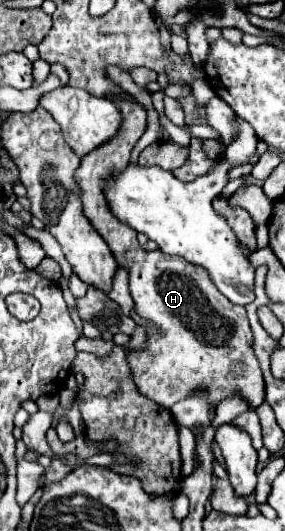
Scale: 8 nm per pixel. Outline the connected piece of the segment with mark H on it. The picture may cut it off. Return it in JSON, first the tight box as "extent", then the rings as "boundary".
{"extent":[75,100,265,410],"boundary":[[[127,100],[113,102],[123,114],[121,130],[113,140],[95,148],[81,160],[75,178],[83,190],[85,216],[111,246],[119,266],[129,270],[129,288],[137,314],[153,324],[153,330],[147,330],[145,348],[125,352],[133,380],[141,394],[165,408],[205,390],[211,394],[211,406],[215,408],[237,394],[249,404],[249,410],[257,410],[265,402],[265,382],[259,360],[251,350],[251,328],[245,308],[219,294],[203,268],[185,262],[185,258],[163,254],[161,250],[147,252],[139,248],[137,232],[125,222],[119,222],[119,218],[111,214],[107,198],[103,198],[103,178],[115,174],[115,170],[121,170],[129,162],[131,148],[145,132],[147,122],[147,112],[139,104]]]}

